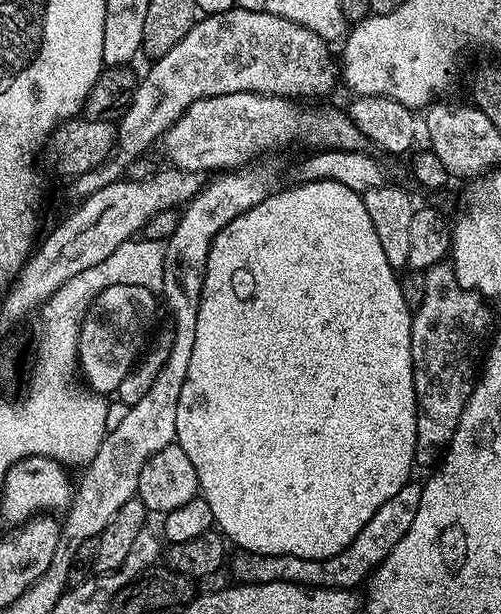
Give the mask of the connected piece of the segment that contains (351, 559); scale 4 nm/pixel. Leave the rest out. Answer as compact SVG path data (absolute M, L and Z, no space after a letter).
M416 482L404 484L400 490L387 498L383 506L359 530L359 534L339 554L326 560L312 560L298 556L260 556L254 552L238 551L233 560L233 580L242 584L270 584L287 582L288 584L305 584L308 588L347 588L356 589L356 584L364 585L373 571L387 558L387 554L396 546L403 534L411 530L415 514L419 511L419 498L422 485Z

